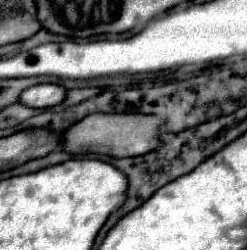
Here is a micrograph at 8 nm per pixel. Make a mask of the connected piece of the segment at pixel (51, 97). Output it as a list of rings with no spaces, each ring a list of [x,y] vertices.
[[[38,84],[38,86],[26,88],[20,94],[20,104],[28,106],[28,108],[46,110],[46,108],[52,108],[52,106],[60,104],[64,100],[64,96],[66,96],[66,90],[62,86],[56,86],[56,84]]]

